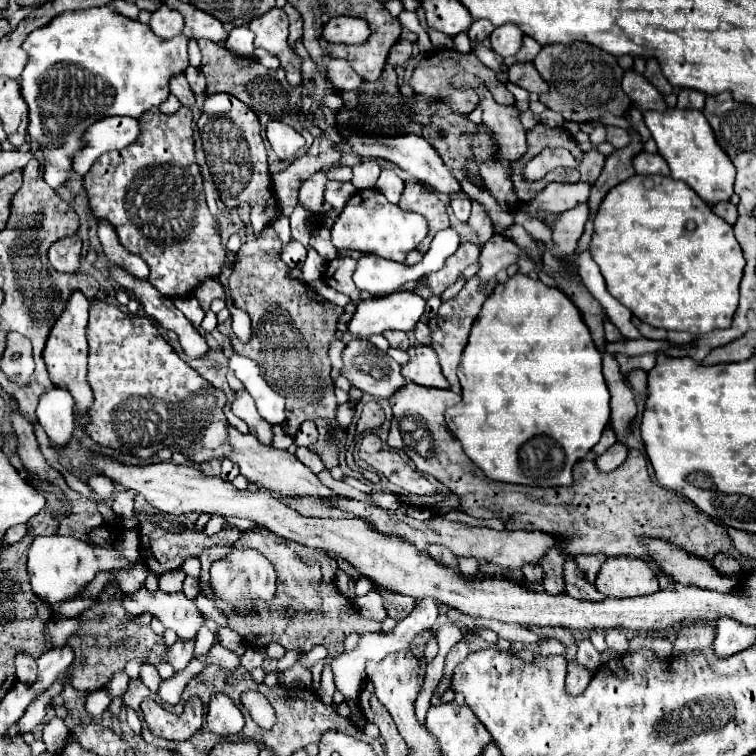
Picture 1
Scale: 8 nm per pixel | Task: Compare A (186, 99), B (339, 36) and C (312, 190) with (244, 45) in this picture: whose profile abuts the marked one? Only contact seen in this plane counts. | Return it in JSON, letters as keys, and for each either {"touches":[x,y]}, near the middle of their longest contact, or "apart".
{"A":"apart","B":"apart","C":"apart"}

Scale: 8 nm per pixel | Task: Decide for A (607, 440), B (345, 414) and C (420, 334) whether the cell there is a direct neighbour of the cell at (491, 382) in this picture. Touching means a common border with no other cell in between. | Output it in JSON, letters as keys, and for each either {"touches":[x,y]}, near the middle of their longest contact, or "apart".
{"A":{"touches":[599,438]},"B":"apart","C":"apart"}

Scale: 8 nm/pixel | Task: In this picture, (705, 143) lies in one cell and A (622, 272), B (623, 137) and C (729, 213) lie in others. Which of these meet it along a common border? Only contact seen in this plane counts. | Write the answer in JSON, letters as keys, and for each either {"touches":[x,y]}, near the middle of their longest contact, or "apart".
{"A":{"touches":[692,189]},"B":"apart","C":{"touches":[720,201]}}

